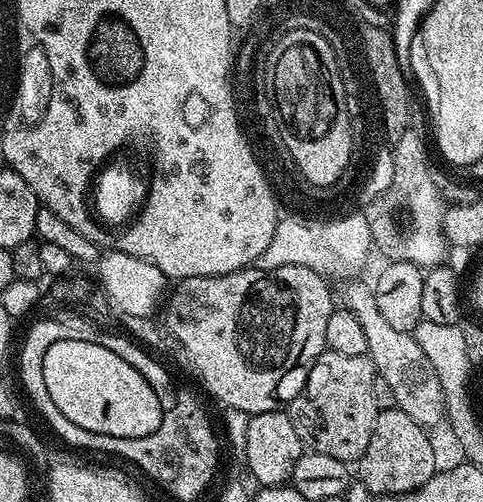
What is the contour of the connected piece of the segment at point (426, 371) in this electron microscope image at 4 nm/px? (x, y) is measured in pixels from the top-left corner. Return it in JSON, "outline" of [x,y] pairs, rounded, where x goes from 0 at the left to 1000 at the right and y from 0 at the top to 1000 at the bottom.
{"outline":[[[727,558],[714,566],[718,570],[710,582],[712,608],[735,622],[737,635],[758,663],[760,705],[778,729],[783,751],[807,767],[810,781],[818,787],[820,815],[839,821],[882,853],[894,853],[911,839],[915,843],[925,829],[925,811],[911,757],[892,721],[849,659],[814,653],[795,635],[793,622],[785,620],[785,610],[776,602],[770,572],[739,560],[747,558]]]}

